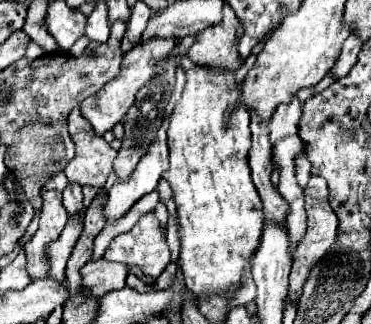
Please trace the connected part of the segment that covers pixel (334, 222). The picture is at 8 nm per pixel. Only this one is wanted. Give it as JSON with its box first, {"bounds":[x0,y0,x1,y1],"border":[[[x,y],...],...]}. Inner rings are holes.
{"bounds":[288,177,338,303],"border":[[[310,177],[304,193],[306,193],[308,231],[306,231],[306,237],[300,241],[296,253],[294,253],[294,263],[292,263],[292,273],[290,273],[288,299],[292,299],[294,303],[298,301],[298,295],[302,293],[302,283],[306,281],[306,275],[310,273],[310,269],[314,267],[314,263],[318,263],[318,259],[322,259],[322,255],[326,255],[326,251],[330,251],[330,247],[334,245],[336,231],[338,231],[338,219],[336,219],[330,203],[328,203],[328,187],[326,187],[326,181],[322,177]]]}

